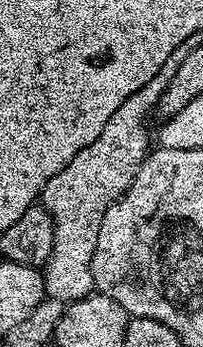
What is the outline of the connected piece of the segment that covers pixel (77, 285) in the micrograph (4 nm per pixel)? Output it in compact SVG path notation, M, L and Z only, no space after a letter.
M184 49L177 50L171 56L167 56L167 64L163 64L163 68L159 68L159 72L155 72L154 78L148 84L143 84L143 88L139 88L139 92L135 92L135 96L127 96L127 100L123 100L123 104L119 104L119 108L115 108L111 120L107 120L107 124L103 124L103 132L99 132L99 137L92 144L87 144L87 148L83 148L83 152L79 152L75 156L75 160L68 162L58 174L51 176L51 180L47 180L47 184L41 190L40 205L44 206L53 217L51 254L43 267L45 292L48 297L68 304L94 293L93 257L95 256L95 244L99 240L99 228L103 224L103 216L107 212L107 208L111 208L111 204L115 204L125 195L127 188L133 183L139 172L141 161L146 154L150 153L151 130L149 134L148 128L145 127L145 121L148 120L152 110L158 109L165 86L171 80L171 76L175 76L175 68L179 68L179 64L185 56Z

